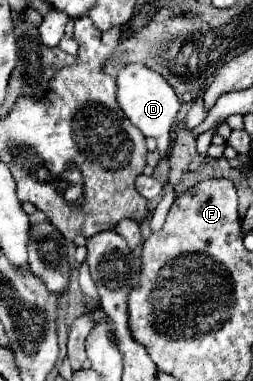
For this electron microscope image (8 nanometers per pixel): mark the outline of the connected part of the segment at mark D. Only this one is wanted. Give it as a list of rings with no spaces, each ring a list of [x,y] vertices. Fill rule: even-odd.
[[[130,64],[118,74],[118,104],[124,110],[126,118],[144,134],[158,140],[158,150],[166,152],[170,142],[170,126],[176,120],[180,110],[180,100],[174,88],[154,70],[146,68],[144,64]]]

